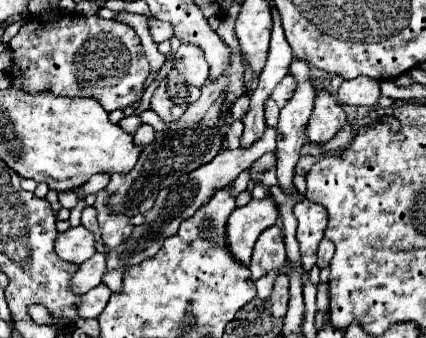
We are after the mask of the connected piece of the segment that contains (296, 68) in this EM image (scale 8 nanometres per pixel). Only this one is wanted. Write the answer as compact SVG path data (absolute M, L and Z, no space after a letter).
M295 58L289 66L289 74L297 80L297 88L293 92L293 98L281 108L281 116L279 116L279 124L277 124L277 132L279 132L279 136L277 136L277 178L279 178L279 186L285 192L295 192L295 186L293 186L295 164L299 160L299 150L305 144L307 120L311 116L311 110L313 110L317 88L313 84L313 78L309 74L309 64L305 64L305 60Z

